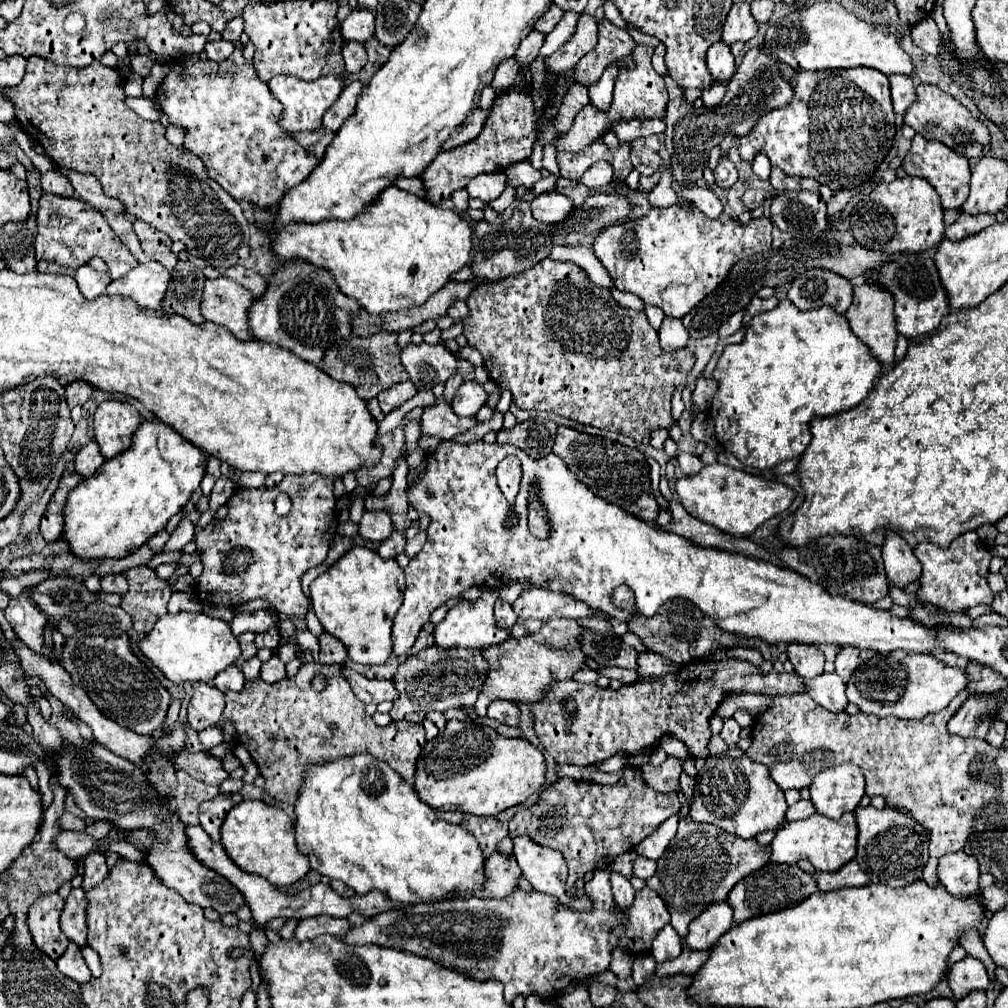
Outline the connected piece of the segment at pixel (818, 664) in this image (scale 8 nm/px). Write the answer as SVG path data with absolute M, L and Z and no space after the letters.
M789 643L787 657L795 667L795 673L801 673L805 679L813 679L823 673L823 653L817 645L807 643Z

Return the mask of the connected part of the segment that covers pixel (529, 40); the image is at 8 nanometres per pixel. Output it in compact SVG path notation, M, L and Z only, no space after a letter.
M537 31L529 33L529 37L525 37L525 39L521 41L521 45L519 45L517 53L515 53L517 65L519 65L519 67L527 67L527 65L539 55L539 49L541 49L543 41L545 41L545 35L543 35L543 33L537 33Z

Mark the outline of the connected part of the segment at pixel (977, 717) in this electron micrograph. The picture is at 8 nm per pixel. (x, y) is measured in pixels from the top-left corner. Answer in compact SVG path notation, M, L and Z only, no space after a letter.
M969 697L961 709L949 719L947 729L949 735L961 735L961 737L977 737L983 739L985 731L989 731L989 725L993 725L993 717L989 717L987 709L1005 699L983 699L983 697Z

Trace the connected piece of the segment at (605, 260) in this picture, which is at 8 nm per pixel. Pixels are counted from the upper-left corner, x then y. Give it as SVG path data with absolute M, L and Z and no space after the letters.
M671 205L667 209L651 209L645 217L617 223L599 233L599 237L593 243L593 251L597 259L603 263L603 267L609 271L613 285L619 291L629 291L643 299L643 303L655 305L663 309L665 315L681 319L687 315L699 301L703 301L713 289L721 285L721 281L727 277L729 269L743 257L753 255L757 251L769 251L771 249L771 221L767 217L751 219L749 223L741 225L735 219L721 213L717 219L705 217L699 209L683 209L681 205Z

